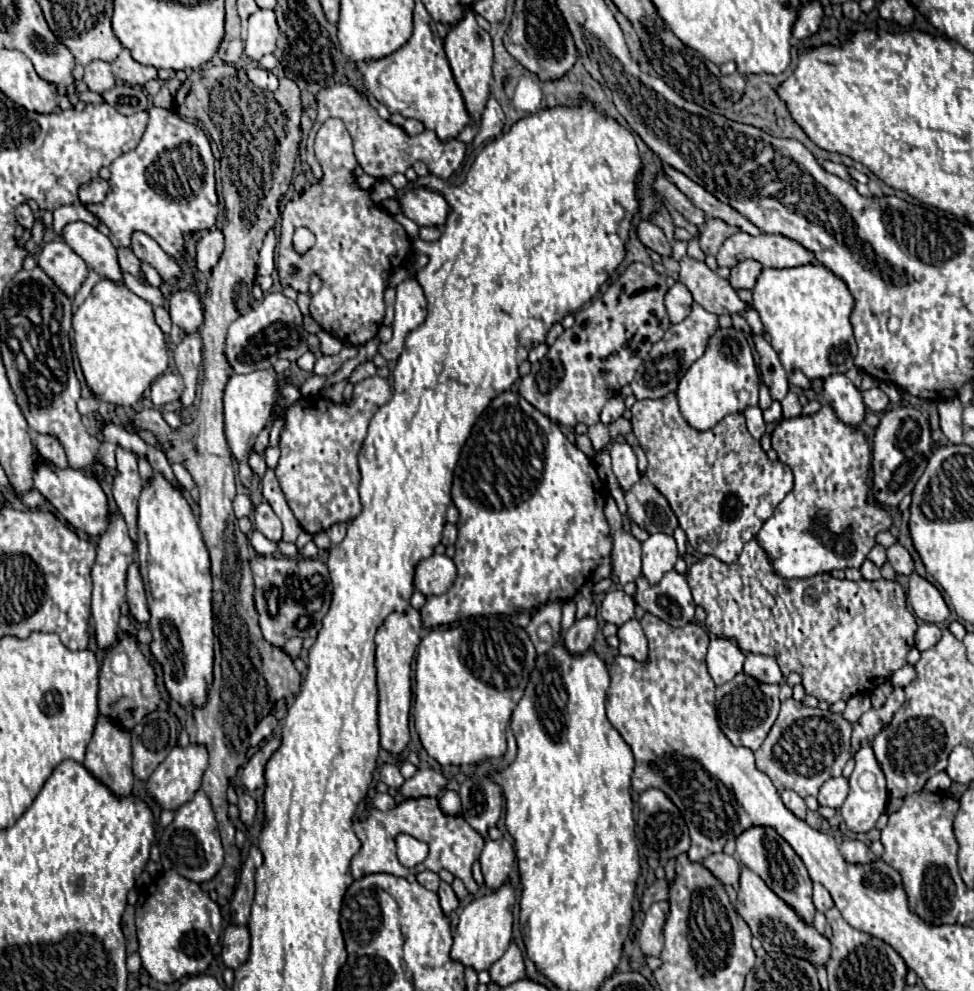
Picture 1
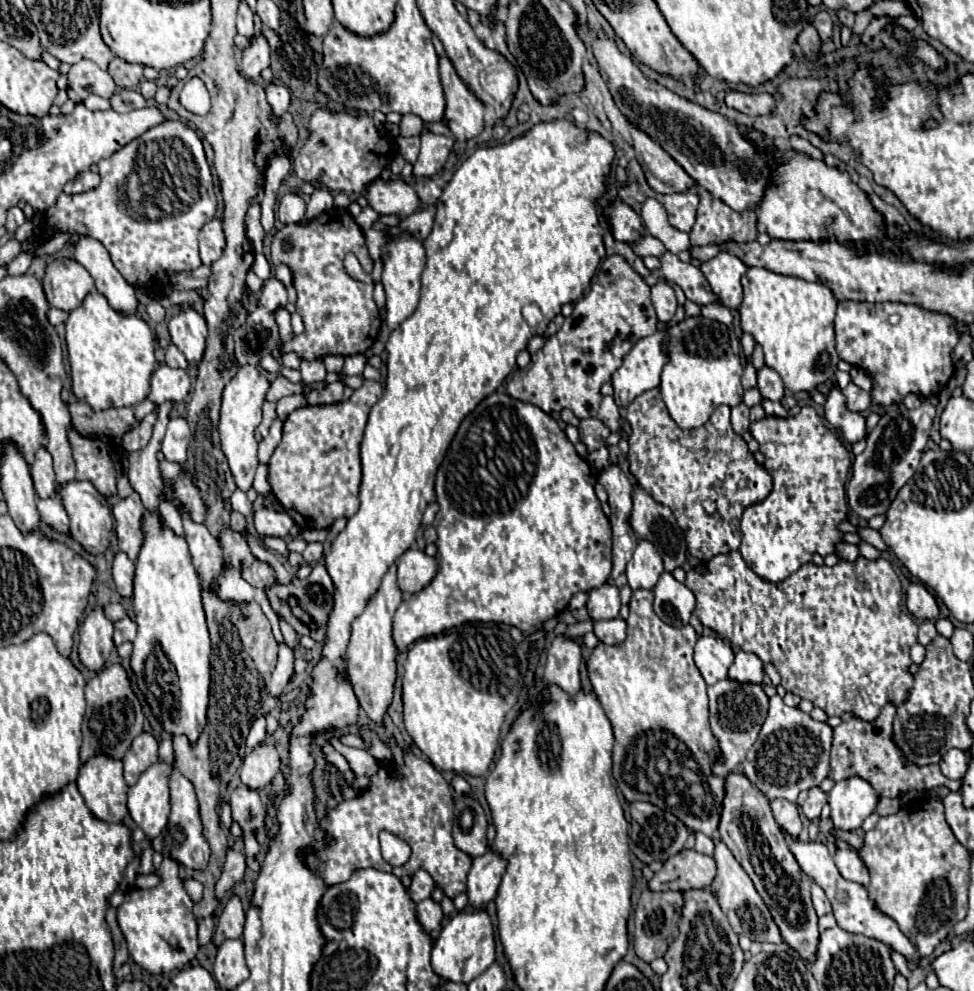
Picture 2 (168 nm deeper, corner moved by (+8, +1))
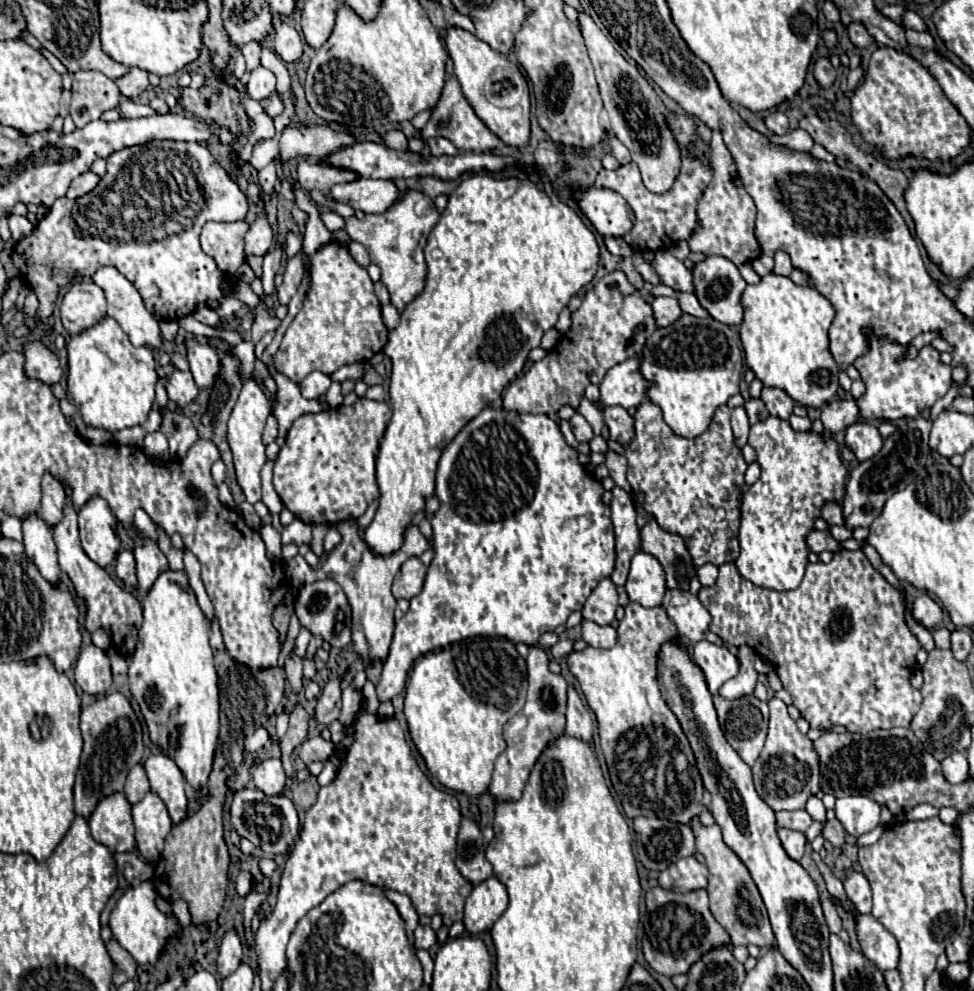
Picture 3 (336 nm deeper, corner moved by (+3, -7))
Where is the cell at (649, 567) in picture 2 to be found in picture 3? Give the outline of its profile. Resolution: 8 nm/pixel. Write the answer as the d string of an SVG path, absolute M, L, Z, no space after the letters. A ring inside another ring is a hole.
M637 552L631 560L629 578L625 590L631 602L639 602L645 608L659 606L665 594L665 572L661 564L645 552Z

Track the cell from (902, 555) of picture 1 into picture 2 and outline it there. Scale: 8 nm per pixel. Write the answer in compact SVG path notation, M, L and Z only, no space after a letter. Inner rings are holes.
M858 528L858 534L860 534L860 538L862 538L864 542L872 544L872 546L878 548L880 552L886 552L886 550L888 550L888 546L884 544L884 540L880 538L880 532L876 532L876 530L872 530L872 528Z

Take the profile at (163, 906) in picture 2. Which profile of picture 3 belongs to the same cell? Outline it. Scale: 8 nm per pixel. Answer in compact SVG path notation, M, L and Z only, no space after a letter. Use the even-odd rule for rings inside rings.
M143 882L139 886L127 886L127 890L117 900L117 904L111 912L109 928L113 932L113 940L117 940L119 946L125 948L139 964L155 962L159 958L163 946L165 946L165 940L179 932L177 930L177 920L175 918L165 918L165 914L157 910L151 882Z

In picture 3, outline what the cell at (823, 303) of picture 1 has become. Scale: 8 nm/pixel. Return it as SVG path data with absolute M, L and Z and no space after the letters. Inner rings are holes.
M767 274L761 278L757 286L747 286L741 298L745 316L741 322L741 344L745 350L745 362L753 370L755 378L763 382L765 388L781 388L785 390L797 404L817 408L825 404L839 390L839 368L829 352L829 336L827 330L833 322L833 306L827 298L823 298L817 290L809 286L797 286L785 276Z

